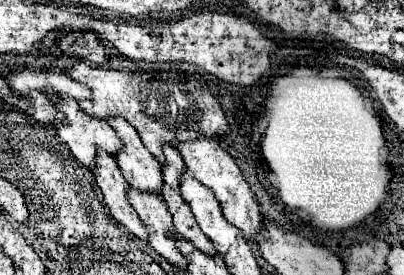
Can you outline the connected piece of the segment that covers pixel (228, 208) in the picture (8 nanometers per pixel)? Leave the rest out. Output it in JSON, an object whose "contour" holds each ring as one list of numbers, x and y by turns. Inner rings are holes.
{"contour":[[196,137,194,141,184,141,184,143,178,143,178,151,184,159,184,165,186,169,202,183,206,185,214,197,218,199,218,203,222,205,222,213,224,217,236,225,238,229,242,229,242,233,246,235,248,241,254,241,256,233,262,231,262,215,258,213,258,201,254,197,254,193,250,191,248,183,244,181,236,161,230,157,228,151,224,151,220,147,220,143,216,139,210,139,210,137]]}

